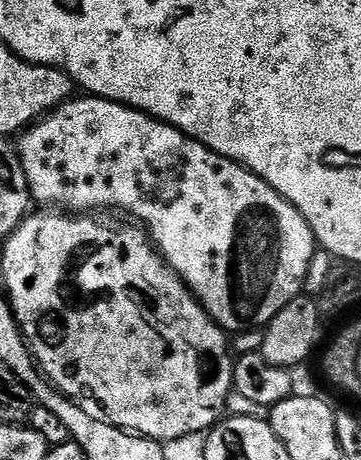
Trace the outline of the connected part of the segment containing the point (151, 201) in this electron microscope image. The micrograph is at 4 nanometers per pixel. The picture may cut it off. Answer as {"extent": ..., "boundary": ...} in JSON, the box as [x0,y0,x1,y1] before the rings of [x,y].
{"extent":[16,94,316,334],"boundary":[[[89,94],[81,98],[83,100],[71,98],[54,111],[47,112],[41,120],[31,124],[17,137],[19,140],[18,144],[16,140],[16,151],[22,160],[24,174],[28,178],[30,187],[30,198],[35,205],[46,210],[65,210],[70,214],[90,214],[95,211],[93,208],[119,208],[122,212],[131,212],[135,216],[131,217],[144,225],[146,234],[150,237],[150,243],[158,249],[158,253],[166,260],[167,266],[184,281],[190,293],[202,303],[202,309],[227,334],[265,329],[270,320],[276,318],[276,314],[284,310],[284,306],[288,306],[288,302],[303,295],[308,262],[312,262],[316,241],[305,218],[279,192],[272,190],[268,182],[264,182],[242,165],[208,150],[191,136],[185,136],[179,128],[174,128],[163,120],[156,120],[153,116],[138,111],[137,108],[129,108],[127,104],[117,104],[111,100],[101,100],[98,96]]]}

